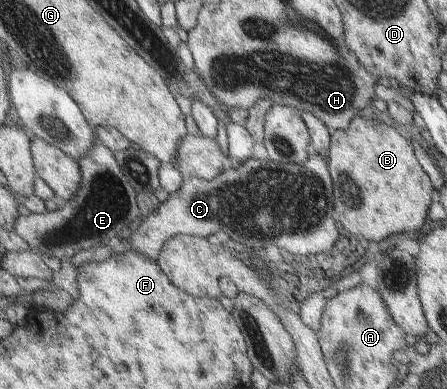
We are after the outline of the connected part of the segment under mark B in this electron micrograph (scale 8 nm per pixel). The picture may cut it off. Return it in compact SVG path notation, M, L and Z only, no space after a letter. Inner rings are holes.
M357 115L347 128L331 135L327 148L335 220L352 238L378 242L388 235L417 231L431 203L431 183L415 159L411 144L394 127L367 123Z

